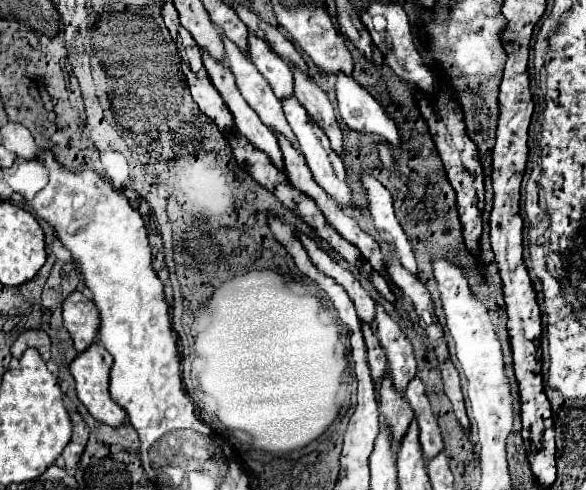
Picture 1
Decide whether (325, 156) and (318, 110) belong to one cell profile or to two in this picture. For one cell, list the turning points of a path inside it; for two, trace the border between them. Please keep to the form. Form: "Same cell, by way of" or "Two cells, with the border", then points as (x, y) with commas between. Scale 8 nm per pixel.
Two cells, with the border (294, 96), (305, 108), (308, 116), (327, 135), (333, 151), (343, 157)

